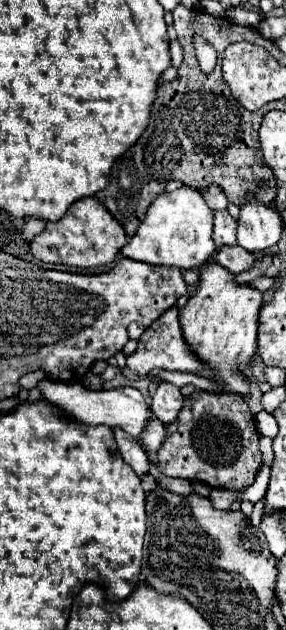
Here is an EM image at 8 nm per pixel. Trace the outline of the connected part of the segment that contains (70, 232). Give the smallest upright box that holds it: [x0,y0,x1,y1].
[31,197,129,267]

